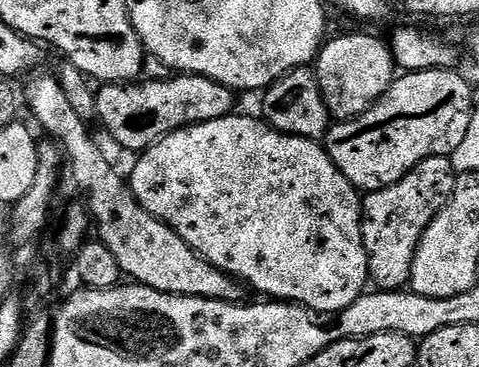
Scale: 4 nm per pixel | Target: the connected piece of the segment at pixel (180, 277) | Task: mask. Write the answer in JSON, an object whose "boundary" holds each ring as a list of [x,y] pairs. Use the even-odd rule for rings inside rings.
{"boundary":[[[53,72],[41,73],[34,75],[39,77],[29,78],[31,81],[26,89],[26,101],[30,104],[35,119],[56,137],[54,139],[61,145],[65,156],[74,160],[71,165],[69,162],[68,173],[70,169],[75,183],[86,189],[87,195],[90,196],[88,211],[96,226],[97,240],[106,244],[112,255],[116,255],[116,263],[120,263],[123,274],[131,282],[147,285],[161,293],[203,297],[213,301],[241,302],[243,282],[211,265],[191,245],[184,243],[184,239],[180,239],[175,229],[153,217],[139,203],[130,190],[127,178],[123,174],[121,177],[110,166],[109,159],[102,154],[102,149],[94,142],[93,135],[86,133],[87,122],[83,121],[80,115],[76,115],[72,103],[68,103],[68,95],[64,95],[64,87],[57,76]]]}

